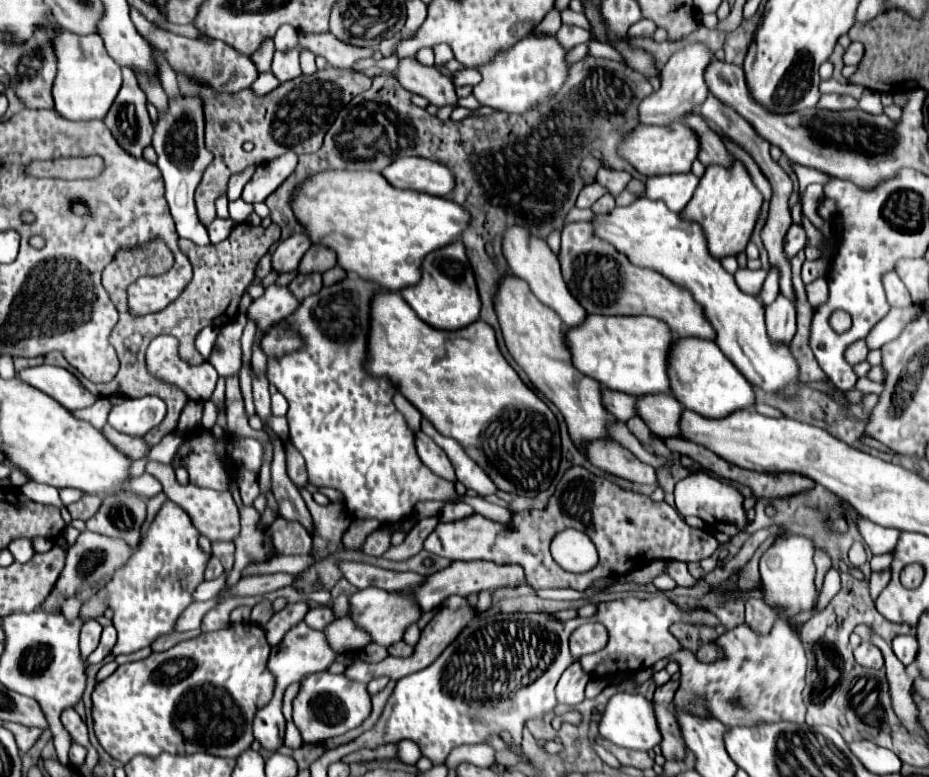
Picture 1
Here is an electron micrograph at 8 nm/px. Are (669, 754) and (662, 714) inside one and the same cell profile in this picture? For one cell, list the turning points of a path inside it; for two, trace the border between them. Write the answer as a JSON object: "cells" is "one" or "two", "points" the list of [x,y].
{"cells":"one","points":[[665,734]]}

